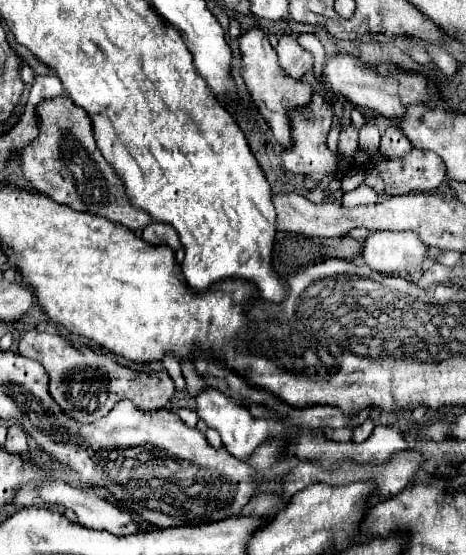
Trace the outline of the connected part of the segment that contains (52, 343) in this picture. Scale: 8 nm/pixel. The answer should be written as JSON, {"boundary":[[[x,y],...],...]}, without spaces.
{"boundary":[[[40,323],[33,331],[21,335],[19,353],[39,361],[47,369],[51,397],[79,423],[93,423],[107,415],[121,399],[131,399],[141,409],[161,409],[175,393],[175,385],[165,371],[137,371],[119,365],[109,357],[95,353],[91,347],[75,347],[67,337],[47,331],[47,323]]]}

